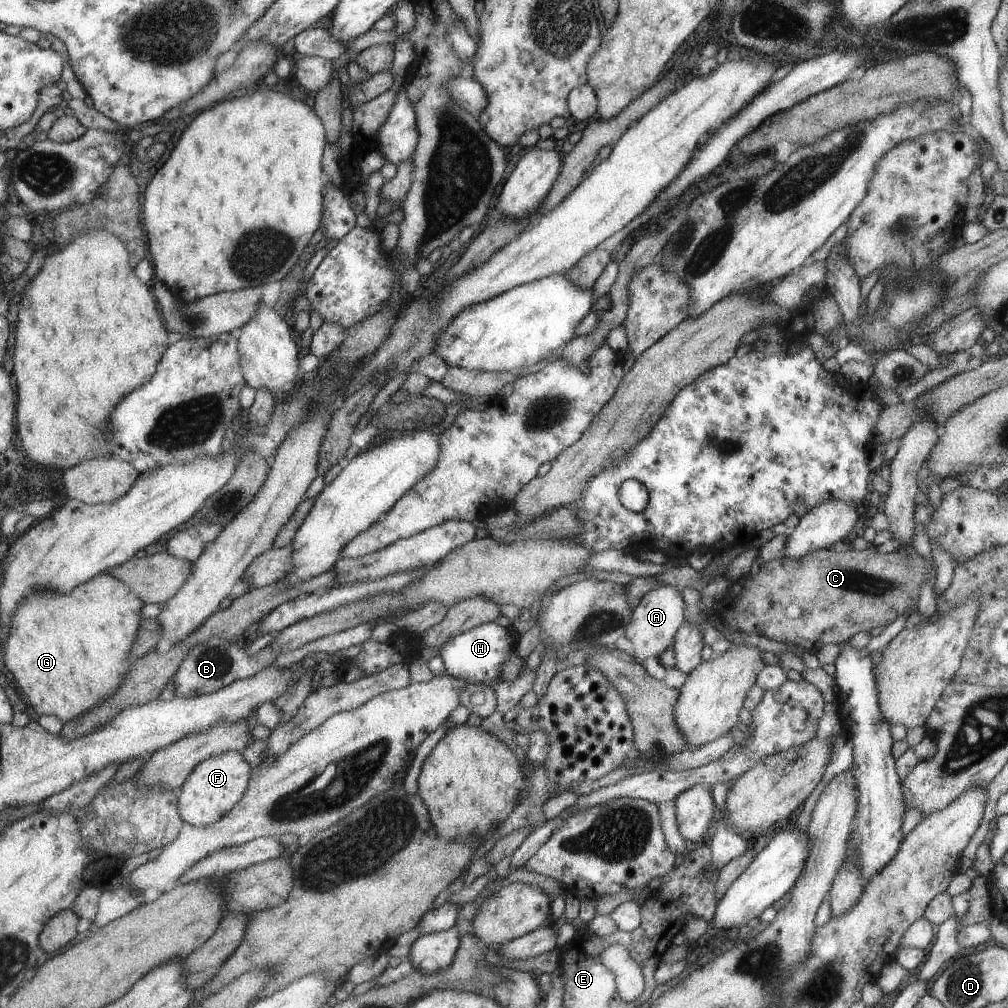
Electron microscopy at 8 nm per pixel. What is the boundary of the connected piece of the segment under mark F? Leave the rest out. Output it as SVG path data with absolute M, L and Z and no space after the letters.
M228 751L221 755L214 755L201 762L185 782L179 793L180 814L185 823L195 827L207 827L221 821L245 797L252 780L251 764L245 760L243 751Z

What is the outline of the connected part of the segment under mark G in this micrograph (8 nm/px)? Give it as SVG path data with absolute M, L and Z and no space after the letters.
M105 572L98 574L95 578L89 580L83 585L79 585L69 595L59 595L58 593L51 593L46 591L38 591L34 593L20 609L20 612L16 614L14 618L14 630L12 636L6 647L6 653L1 663L5 664L8 670L14 675L16 682L19 684L22 692L27 696L31 706L39 715L50 714L54 715L62 722L72 721L74 718L80 717L81 714L88 713L100 704L101 701L105 701L110 697L113 697L119 690L120 686L124 682L125 674L131 668L132 658L130 654L132 648L138 640L140 634L140 628L144 622L144 608L146 602L140 597L140 595L132 589L128 584L125 584L122 580L114 577L111 573Z

